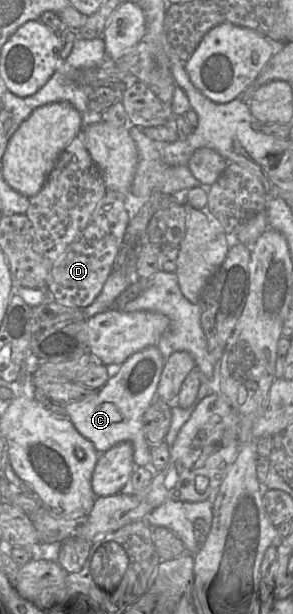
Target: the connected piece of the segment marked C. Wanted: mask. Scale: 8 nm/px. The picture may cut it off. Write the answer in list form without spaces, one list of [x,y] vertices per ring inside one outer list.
[[[148,346],[130,355],[119,371],[93,396],[65,405],[69,419],[77,431],[94,445],[98,453],[103,453],[120,442],[130,442],[133,446],[135,467],[151,468],[151,445],[146,440],[142,417],[155,398],[161,376],[164,357],[157,346]]]

